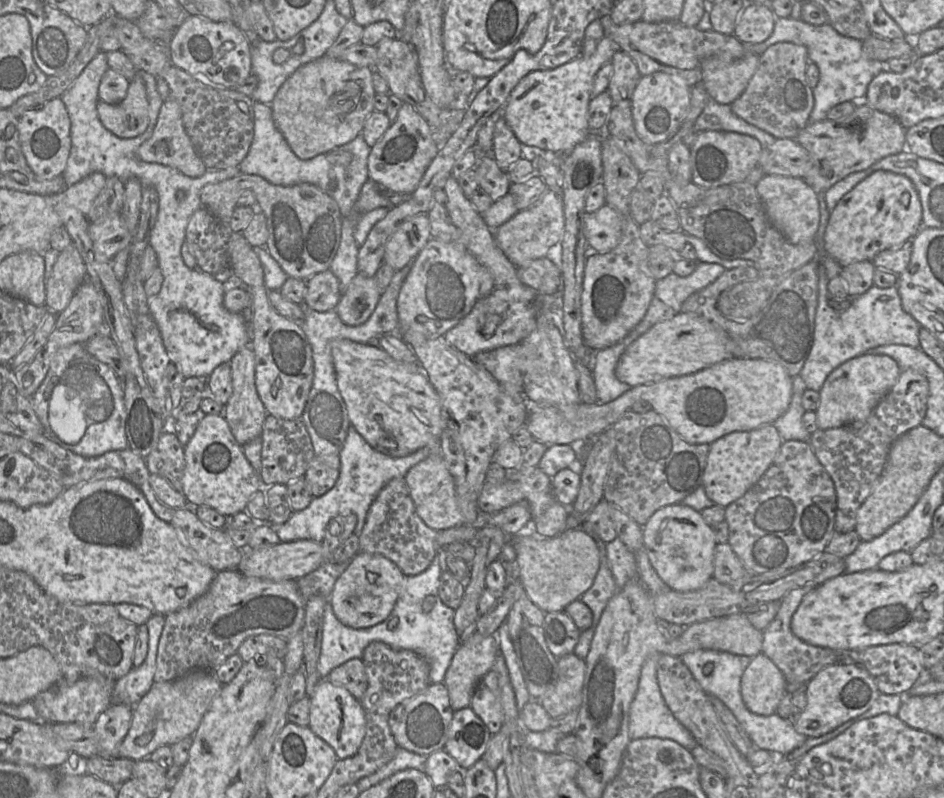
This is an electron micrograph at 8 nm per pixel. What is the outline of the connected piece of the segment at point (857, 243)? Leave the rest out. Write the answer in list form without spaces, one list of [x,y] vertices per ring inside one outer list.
[[[878,170],[846,193],[831,211],[824,250],[840,266],[872,261],[881,251],[912,240],[922,227],[922,206],[912,181],[904,175]]]

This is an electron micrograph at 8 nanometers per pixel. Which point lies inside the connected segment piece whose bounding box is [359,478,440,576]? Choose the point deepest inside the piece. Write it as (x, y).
(393, 529)

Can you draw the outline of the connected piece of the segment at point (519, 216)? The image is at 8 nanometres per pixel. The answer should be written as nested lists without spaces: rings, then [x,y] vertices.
[[[548,189],[543,197],[531,207],[517,212],[510,220],[494,231],[497,244],[516,267],[525,262],[546,257],[549,249],[562,242],[565,220],[564,205],[561,194]]]

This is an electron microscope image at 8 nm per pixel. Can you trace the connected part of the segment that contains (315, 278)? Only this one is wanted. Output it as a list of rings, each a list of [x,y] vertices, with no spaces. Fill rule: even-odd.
[[[330,269],[319,272],[306,280],[307,291],[303,304],[318,312],[335,310],[342,293],[337,277]]]

